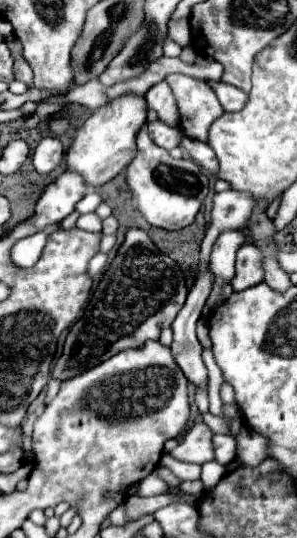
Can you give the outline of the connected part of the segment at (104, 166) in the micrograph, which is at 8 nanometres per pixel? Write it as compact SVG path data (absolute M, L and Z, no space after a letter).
M134 92L122 94L112 102L96 108L92 116L76 132L76 138L66 156L68 170L82 174L88 186L102 186L110 182L134 160L136 136L140 128L146 124L146 112L148 112L146 98Z

